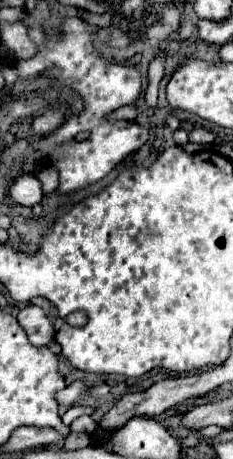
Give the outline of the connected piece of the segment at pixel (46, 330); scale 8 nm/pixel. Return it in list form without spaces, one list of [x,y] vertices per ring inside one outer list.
[[[26,306],[18,312],[18,322],[26,330],[28,340],[34,346],[46,346],[54,340],[54,328],[52,322],[46,318],[44,310],[40,306]]]

